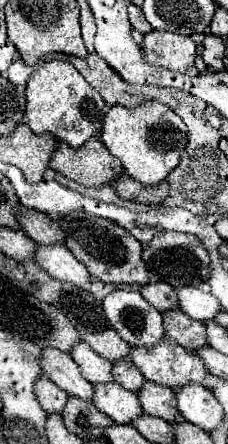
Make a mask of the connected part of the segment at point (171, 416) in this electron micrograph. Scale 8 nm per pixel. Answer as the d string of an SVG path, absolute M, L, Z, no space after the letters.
M144 382L144 390L138 396L140 396L140 404L148 416L162 418L170 424L174 424L178 420L180 412L176 408L176 396L170 388L158 386L154 382Z

